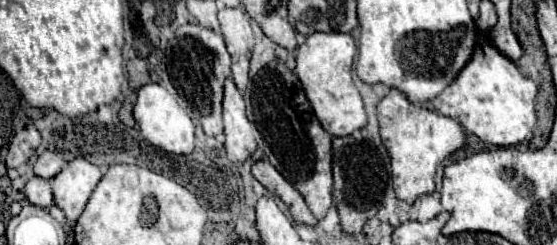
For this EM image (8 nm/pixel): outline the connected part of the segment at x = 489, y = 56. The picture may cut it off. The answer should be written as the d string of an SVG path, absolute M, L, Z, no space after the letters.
M481 33L469 63L431 103L441 115L457 119L481 141L499 147L513 147L533 137L537 91L539 85L523 77L515 63L507 59L485 33Z

